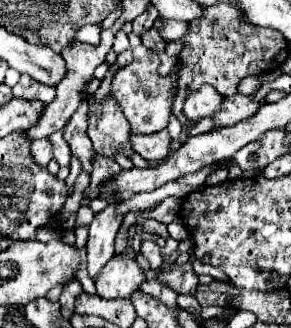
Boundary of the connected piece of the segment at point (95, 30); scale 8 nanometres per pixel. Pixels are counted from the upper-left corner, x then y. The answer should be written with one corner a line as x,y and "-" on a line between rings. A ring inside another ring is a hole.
85,25
85,27
77,29
75,41
95,45
95,43
99,43
99,35
101,35
101,25

